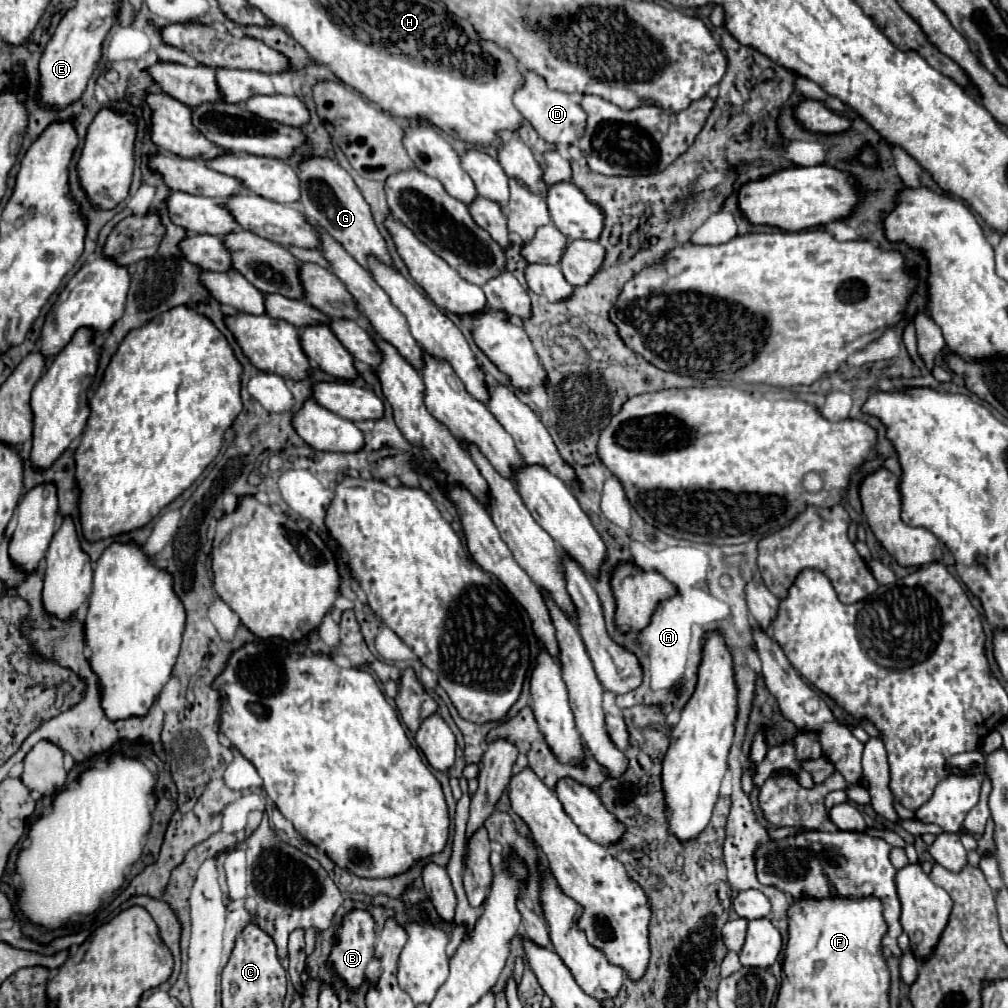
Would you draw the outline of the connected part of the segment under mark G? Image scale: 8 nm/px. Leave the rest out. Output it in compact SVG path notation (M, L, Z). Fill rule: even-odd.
M309 159L301 167L301 209L309 215L313 223L317 223L323 231L327 231L337 243L343 245L343 249L363 267L369 271L367 259L375 257L383 261L385 265L393 267L391 253L387 249L387 243L383 235L379 233L375 219L371 215L369 203L363 199L361 191L353 183L351 175L331 159Z

